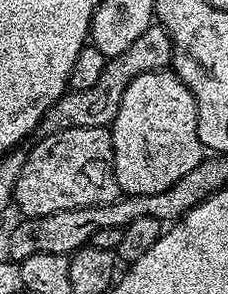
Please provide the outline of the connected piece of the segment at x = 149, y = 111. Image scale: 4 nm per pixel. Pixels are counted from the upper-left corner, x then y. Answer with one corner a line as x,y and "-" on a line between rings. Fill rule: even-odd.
174,70
141,73
125,89
125,97
121,101
121,109
115,122
109,128
113,141
113,165
115,176
119,182
120,192
128,195
148,195
161,193
173,185
173,181
181,181
189,169
193,169
205,158
205,148
197,133
197,109
193,93
184,85

